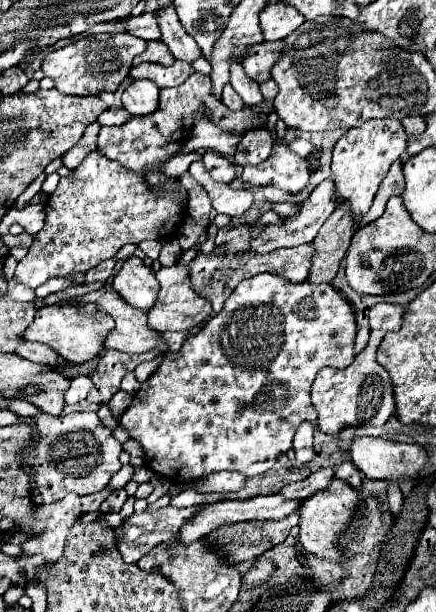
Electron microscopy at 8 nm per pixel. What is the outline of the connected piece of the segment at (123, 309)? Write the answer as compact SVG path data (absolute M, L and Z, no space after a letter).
M101 286L93 292L87 292L83 296L75 296L71 298L71 304L79 304L79 306L87 306L87 304L93 304L97 306L97 310L109 314L113 320L115 320L115 328L105 336L103 340L103 348L109 350L109 348L115 348L115 350L121 350L121 352L127 352L127 354L141 354L141 352L147 352L147 350L153 350L153 346L161 346L161 350L165 350L165 344L159 340L159 334L155 330L149 330L147 322L145 322L145 310L137 310L133 306L129 306L115 290L113 286Z

